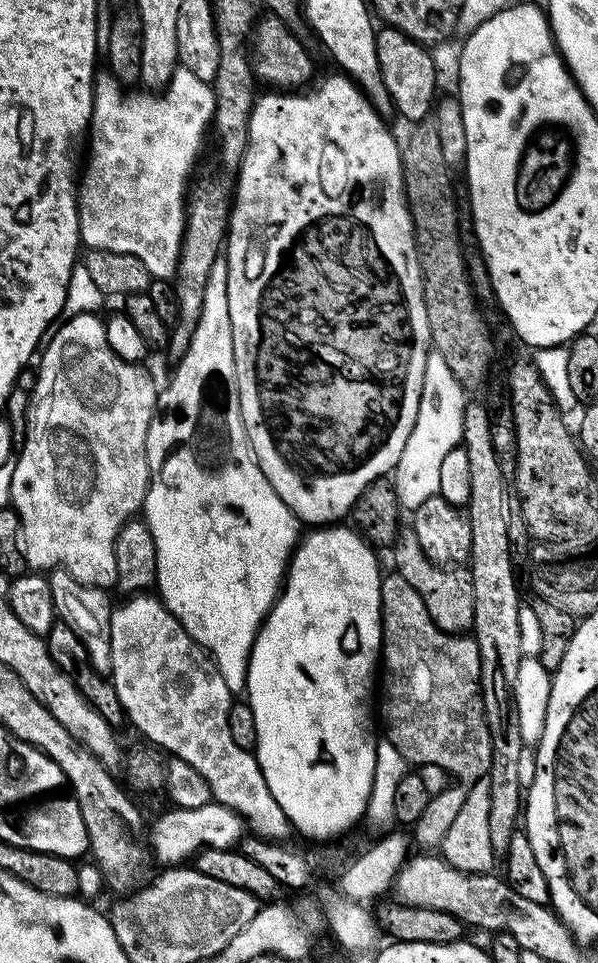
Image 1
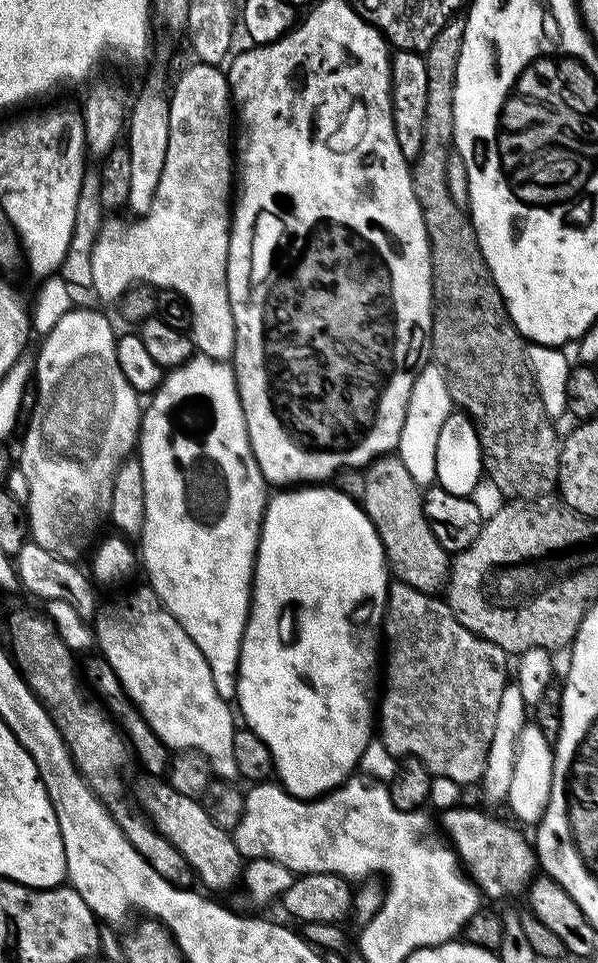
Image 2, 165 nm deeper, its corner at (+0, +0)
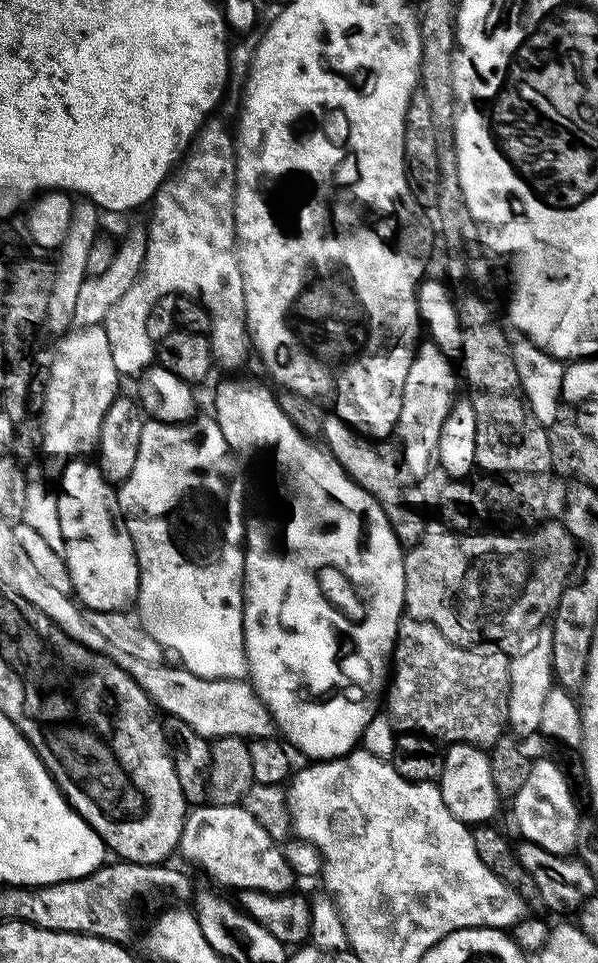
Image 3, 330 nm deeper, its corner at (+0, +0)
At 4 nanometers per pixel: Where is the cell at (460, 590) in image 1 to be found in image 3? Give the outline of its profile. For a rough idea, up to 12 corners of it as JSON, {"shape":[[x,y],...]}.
{"shape":[[337,416],[322,432],[330,456],[379,504],[411,546],[426,531],[422,492],[403,453]]}

